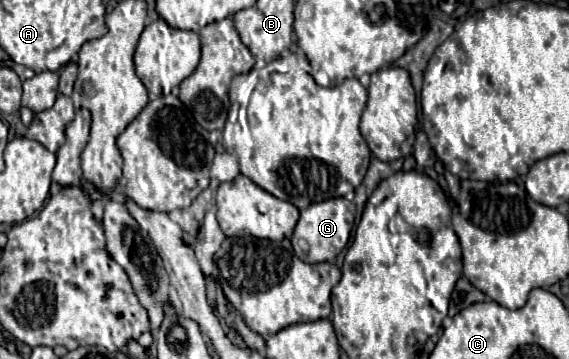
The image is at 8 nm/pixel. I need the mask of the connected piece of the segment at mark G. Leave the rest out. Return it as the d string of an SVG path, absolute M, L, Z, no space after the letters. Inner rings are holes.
M334 197L322 203L314 203L300 211L298 225L292 233L292 249L304 263L322 263L322 261L336 261L338 253L346 247L350 239L350 231L354 225L356 207L352 201L344 197Z

